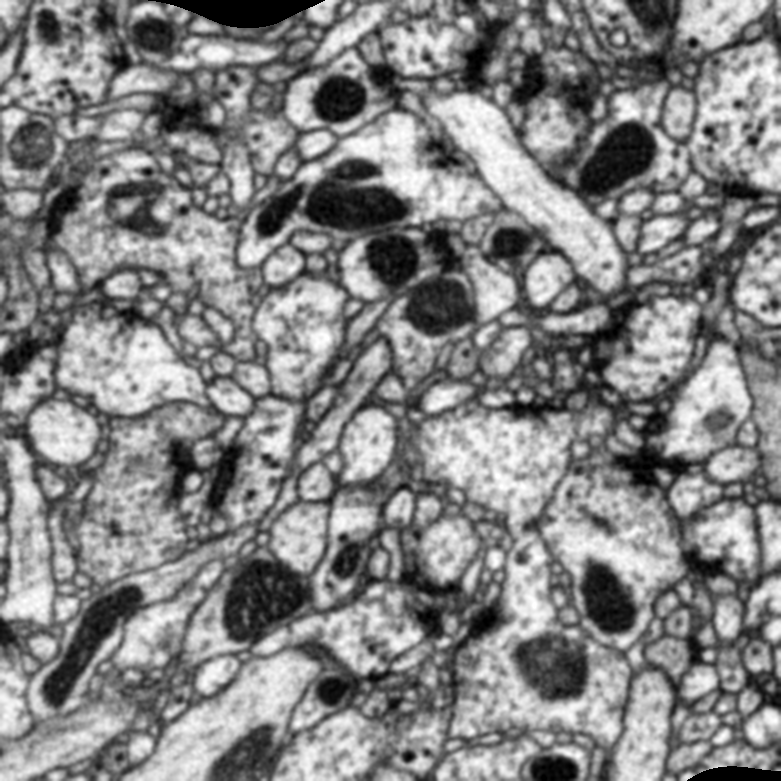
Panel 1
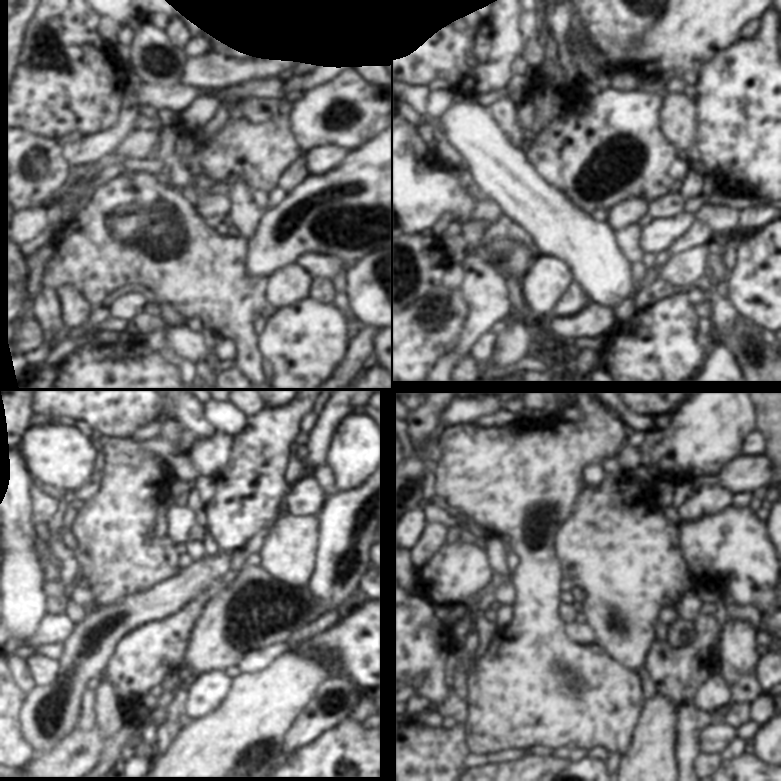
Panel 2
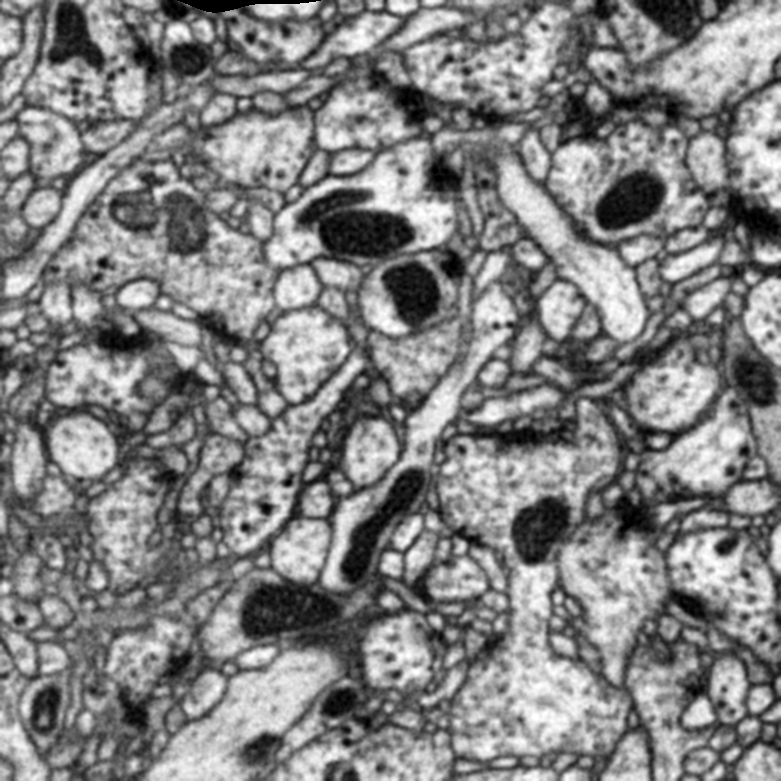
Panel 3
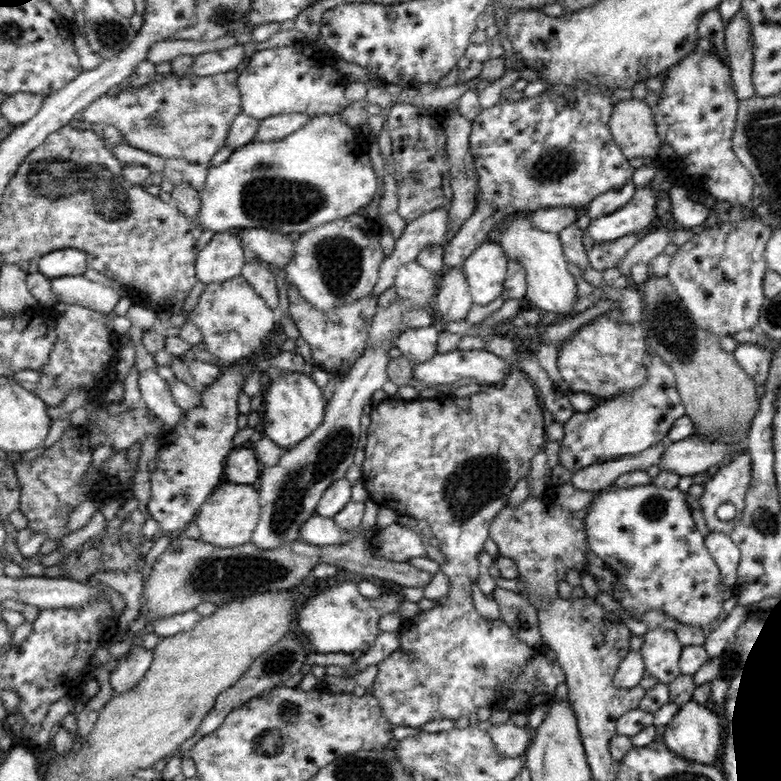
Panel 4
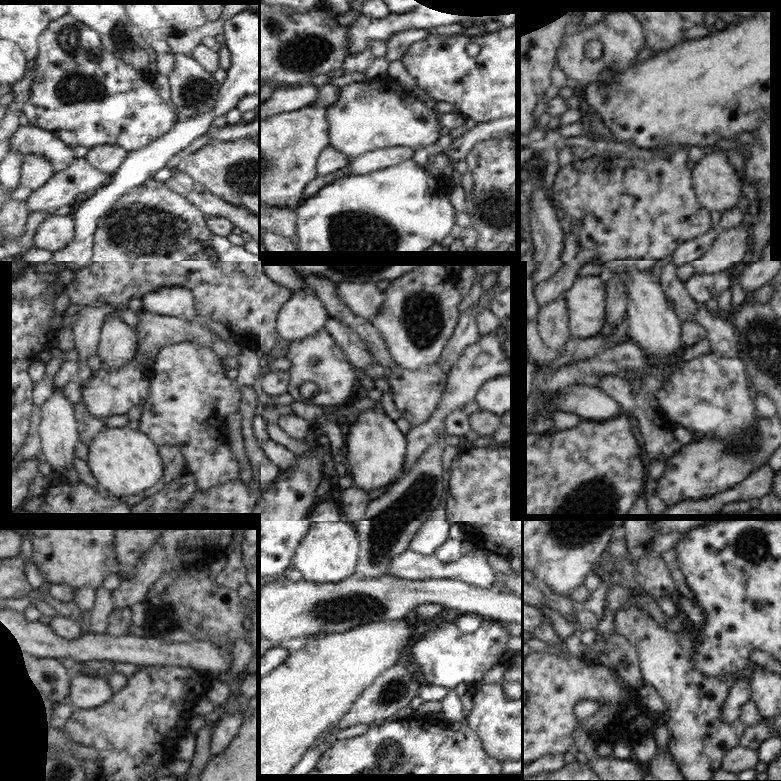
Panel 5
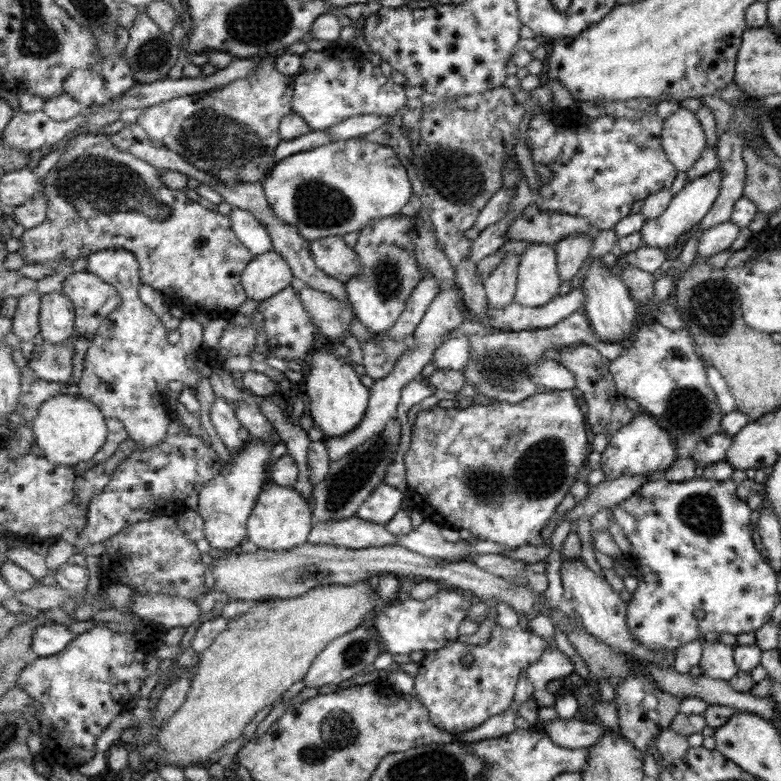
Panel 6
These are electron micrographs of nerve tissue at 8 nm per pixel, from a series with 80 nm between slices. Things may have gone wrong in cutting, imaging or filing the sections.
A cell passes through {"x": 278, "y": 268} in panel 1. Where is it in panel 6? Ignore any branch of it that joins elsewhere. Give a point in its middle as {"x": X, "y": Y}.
{"x": 268, "y": 274}

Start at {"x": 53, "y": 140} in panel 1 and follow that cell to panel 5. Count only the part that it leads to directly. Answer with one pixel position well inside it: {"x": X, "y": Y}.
{"x": 28, "y": 140}

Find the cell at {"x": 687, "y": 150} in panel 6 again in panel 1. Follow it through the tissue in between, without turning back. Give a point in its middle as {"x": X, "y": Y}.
{"x": 681, "y": 110}

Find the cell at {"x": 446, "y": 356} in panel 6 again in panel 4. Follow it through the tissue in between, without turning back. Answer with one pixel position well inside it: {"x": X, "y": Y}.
{"x": 420, "y": 345}

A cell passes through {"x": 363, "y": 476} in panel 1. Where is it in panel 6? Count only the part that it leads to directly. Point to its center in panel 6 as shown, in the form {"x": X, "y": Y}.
{"x": 339, "y": 401}

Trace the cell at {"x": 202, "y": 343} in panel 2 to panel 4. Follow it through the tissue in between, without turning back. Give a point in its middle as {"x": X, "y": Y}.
{"x": 74, "y": 291}

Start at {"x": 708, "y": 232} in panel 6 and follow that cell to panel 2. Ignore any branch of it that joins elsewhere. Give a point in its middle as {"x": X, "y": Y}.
{"x": 688, "y": 268}

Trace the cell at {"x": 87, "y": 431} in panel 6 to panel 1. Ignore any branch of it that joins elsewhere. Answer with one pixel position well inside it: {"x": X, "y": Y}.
{"x": 60, "y": 432}

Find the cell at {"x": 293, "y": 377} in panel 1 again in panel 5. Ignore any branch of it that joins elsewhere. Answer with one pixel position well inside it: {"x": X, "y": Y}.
{"x": 319, "y": 360}

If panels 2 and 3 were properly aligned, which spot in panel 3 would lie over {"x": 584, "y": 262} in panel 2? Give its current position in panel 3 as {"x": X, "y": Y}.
{"x": 600, "y": 288}

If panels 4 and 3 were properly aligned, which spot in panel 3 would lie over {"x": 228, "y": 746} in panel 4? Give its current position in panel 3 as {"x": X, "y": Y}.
{"x": 297, "y": 780}

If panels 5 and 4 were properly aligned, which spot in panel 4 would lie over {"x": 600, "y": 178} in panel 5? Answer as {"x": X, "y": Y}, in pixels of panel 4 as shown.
{"x": 521, "y": 127}

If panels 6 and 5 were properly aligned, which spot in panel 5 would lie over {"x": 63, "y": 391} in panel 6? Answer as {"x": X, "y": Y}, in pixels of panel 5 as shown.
{"x": 122, "y": 425}

